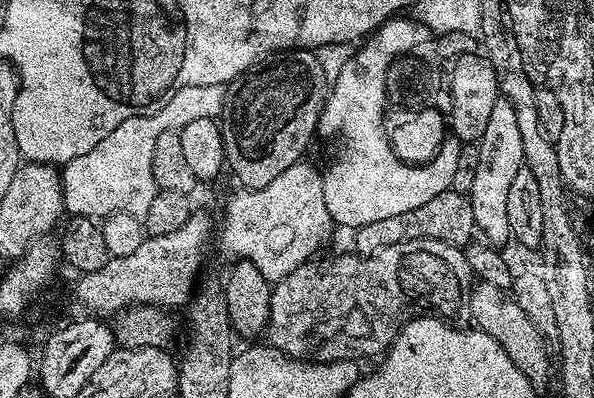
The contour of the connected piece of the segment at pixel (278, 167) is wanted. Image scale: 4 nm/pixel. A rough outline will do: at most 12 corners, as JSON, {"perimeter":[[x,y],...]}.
{"perimeter":[[312,49],[229,82],[219,124],[238,186],[306,156],[330,88]]}

